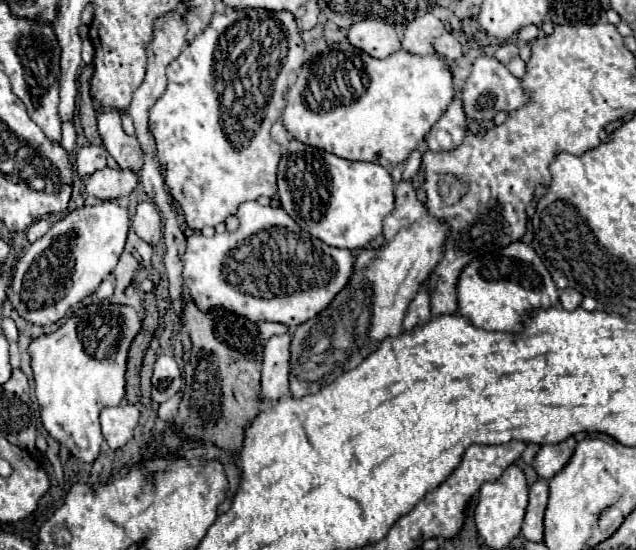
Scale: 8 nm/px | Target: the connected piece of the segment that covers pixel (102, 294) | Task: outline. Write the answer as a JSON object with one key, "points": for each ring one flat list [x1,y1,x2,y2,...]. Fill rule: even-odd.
{"points":[[107,276,107,278,101,282,101,286,97,288,95,298,103,302,103,300,107,300,111,294,113,294,113,276]]}

